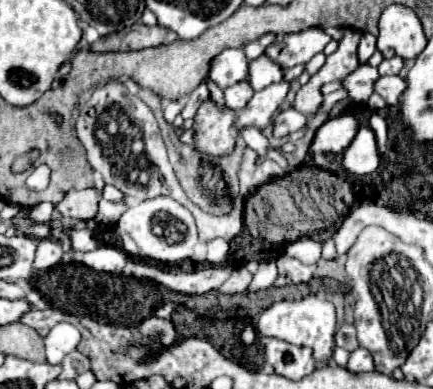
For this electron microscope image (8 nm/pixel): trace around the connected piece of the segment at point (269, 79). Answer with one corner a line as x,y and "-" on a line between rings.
259,56
255,62
249,62
249,84
253,90
263,90
273,82
281,82
283,74
285,68
269,56

